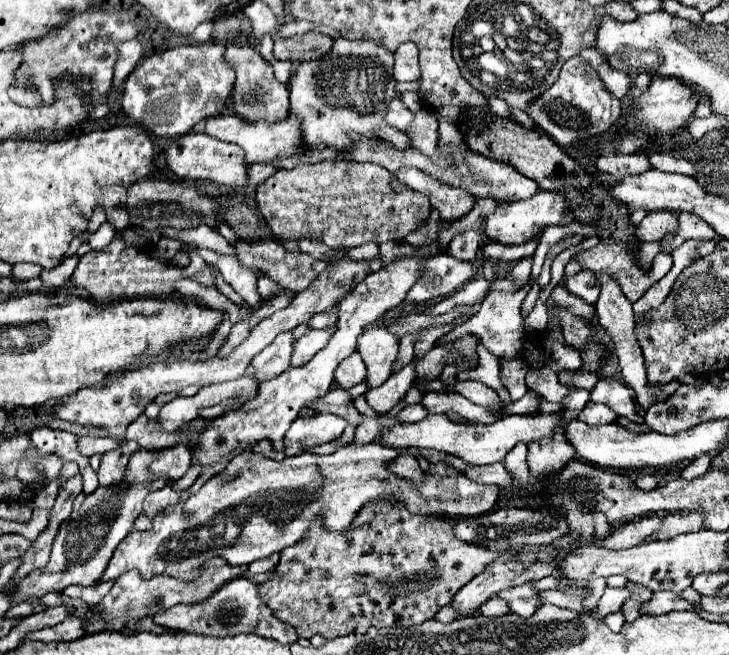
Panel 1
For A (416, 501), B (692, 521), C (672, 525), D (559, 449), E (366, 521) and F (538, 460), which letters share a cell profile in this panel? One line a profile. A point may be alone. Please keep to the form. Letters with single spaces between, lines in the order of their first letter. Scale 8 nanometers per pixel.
A
B C
D F
E

